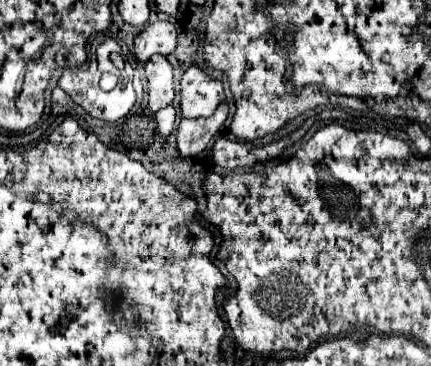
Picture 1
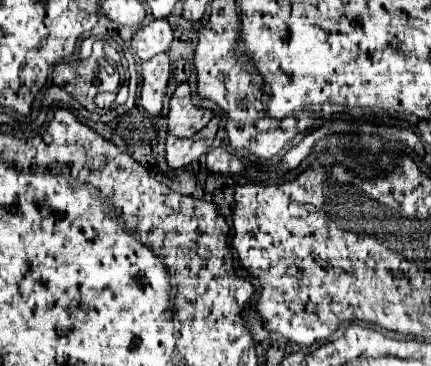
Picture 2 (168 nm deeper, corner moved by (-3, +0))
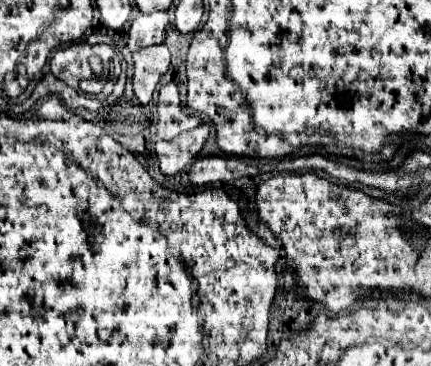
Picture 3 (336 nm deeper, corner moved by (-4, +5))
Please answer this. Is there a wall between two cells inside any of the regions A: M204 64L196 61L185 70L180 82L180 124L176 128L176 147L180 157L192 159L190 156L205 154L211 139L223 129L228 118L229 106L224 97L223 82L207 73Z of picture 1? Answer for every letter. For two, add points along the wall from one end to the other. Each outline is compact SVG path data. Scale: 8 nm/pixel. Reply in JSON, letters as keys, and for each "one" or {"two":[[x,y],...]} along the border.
{"A":{"two":[[224,98],[209,115],[182,119]]}}

